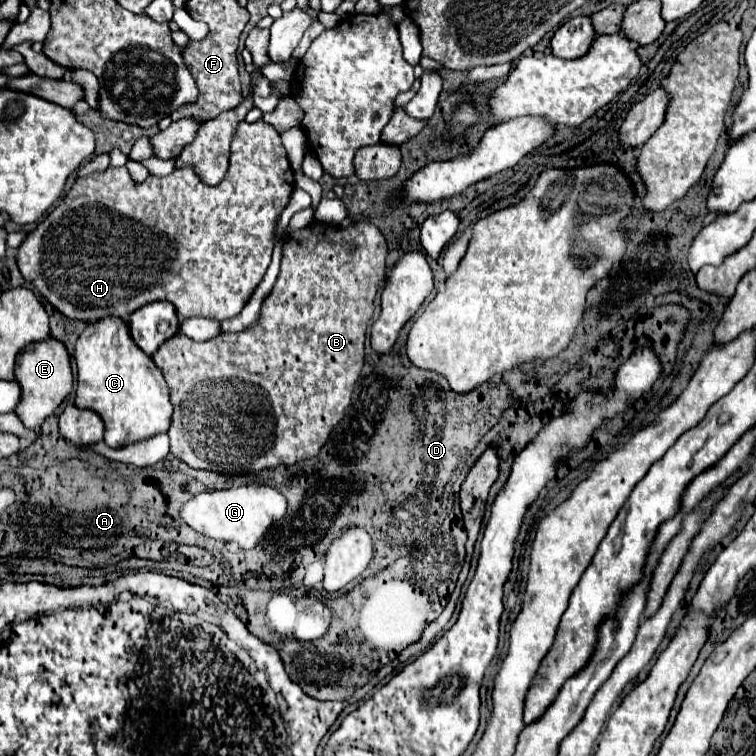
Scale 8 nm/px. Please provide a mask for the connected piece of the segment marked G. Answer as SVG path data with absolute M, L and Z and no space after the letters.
M241 485L237 489L221 489L221 491L203 491L195 495L181 507L183 521L195 531L219 539L219 541L235 541L243 549L255 547L269 527L279 521L287 511L285 495L269 485Z

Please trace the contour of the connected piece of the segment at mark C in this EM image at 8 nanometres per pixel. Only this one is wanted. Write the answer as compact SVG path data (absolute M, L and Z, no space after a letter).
M105 317L105 321L89 323L77 339L75 361L79 369L75 405L101 415L105 421L105 443L109 447L131 445L169 429L173 415L169 387L161 369L137 347L123 319Z

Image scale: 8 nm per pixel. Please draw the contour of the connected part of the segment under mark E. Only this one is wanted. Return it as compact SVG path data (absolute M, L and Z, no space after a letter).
M47 337L47 341L27 345L15 361L15 379L21 385L21 403L17 405L15 413L25 427L37 429L73 389L73 371L67 347L55 337Z

